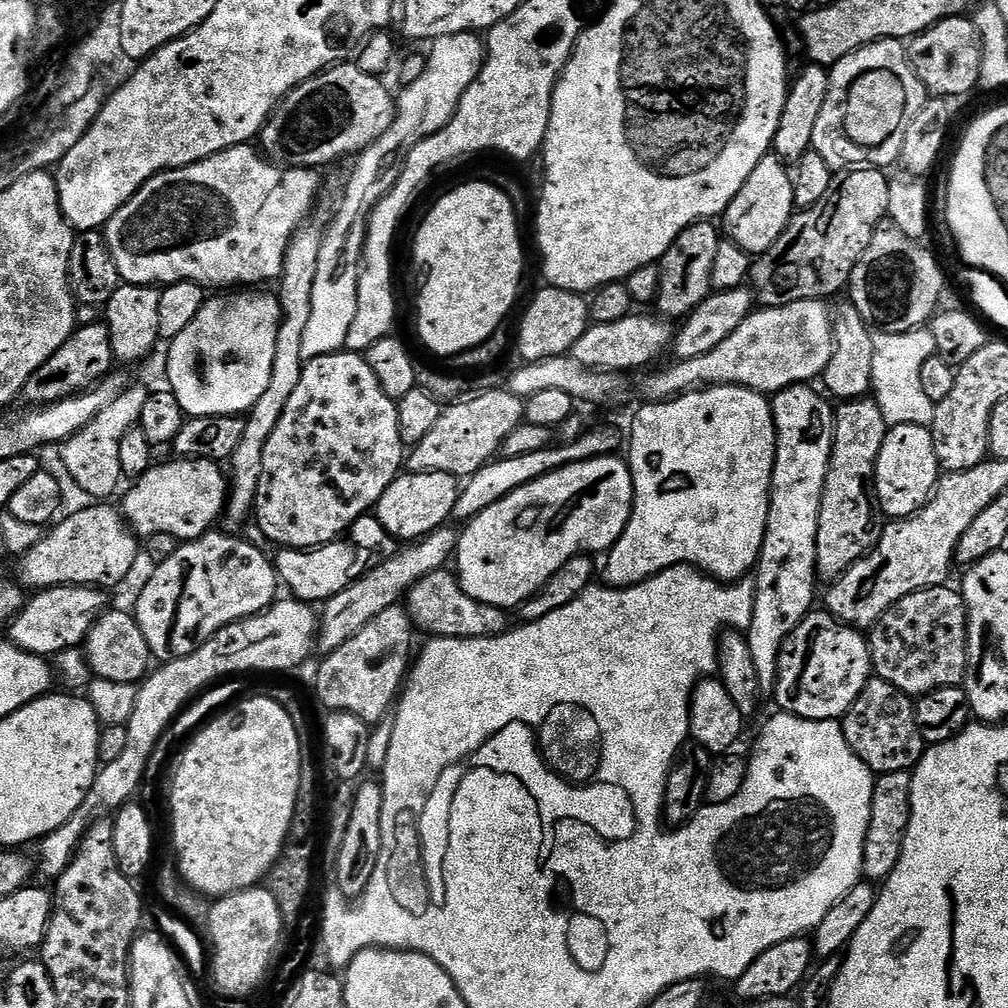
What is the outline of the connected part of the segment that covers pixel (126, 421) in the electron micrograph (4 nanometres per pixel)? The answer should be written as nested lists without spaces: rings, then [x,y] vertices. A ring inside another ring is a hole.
[[[129,385],[114,402],[103,408],[90,424],[59,445],[60,462],[63,468],[82,491],[92,496],[90,497],[91,499],[111,499],[112,497],[110,496],[117,490],[120,482],[123,482],[124,475],[121,470],[121,462],[119,461],[119,447],[129,430],[139,425],[143,407],[146,406],[146,400],[149,398],[149,391],[148,386]]]

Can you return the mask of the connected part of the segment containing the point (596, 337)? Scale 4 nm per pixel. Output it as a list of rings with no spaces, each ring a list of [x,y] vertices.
[[[633,314],[618,322],[592,324],[572,347],[572,359],[587,368],[595,368],[598,372],[629,374],[628,372],[634,371],[635,368],[644,367],[651,360],[658,359],[667,348],[669,351],[674,340],[673,325],[659,315],[651,315]]]

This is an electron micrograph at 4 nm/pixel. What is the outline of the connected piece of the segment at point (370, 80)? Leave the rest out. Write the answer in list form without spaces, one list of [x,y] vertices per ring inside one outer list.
[[[341,62],[311,76],[276,105],[258,137],[258,148],[267,159],[281,168],[323,169],[323,164],[332,164],[343,156],[349,158],[364,152],[390,130],[390,122],[396,117],[396,102],[393,93],[388,93],[385,81],[378,76],[366,74],[355,62]]]

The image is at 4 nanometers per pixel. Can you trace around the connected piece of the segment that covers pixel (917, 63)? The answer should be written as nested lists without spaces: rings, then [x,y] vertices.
[[[964,14],[948,16],[911,37],[907,49],[916,77],[933,97],[967,97],[968,92],[977,91],[982,70],[982,38],[976,29],[975,19]]]

